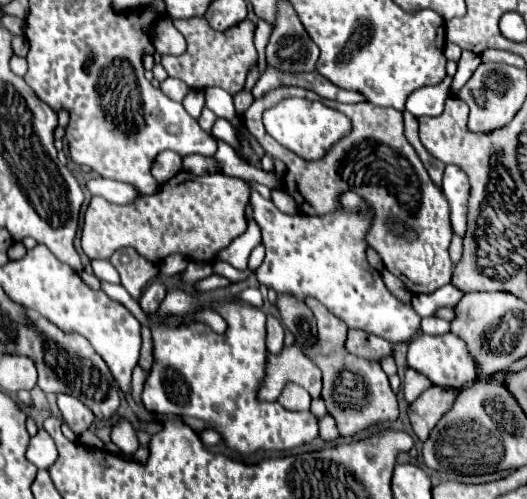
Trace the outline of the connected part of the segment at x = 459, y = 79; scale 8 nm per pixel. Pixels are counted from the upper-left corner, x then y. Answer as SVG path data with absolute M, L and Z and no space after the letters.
M464 51L462 53L462 59L460 59L460 65L458 65L458 71L456 71L454 79L452 79L452 87L450 89L454 93L458 93L464 87L464 83L472 77L472 73L474 73L474 69L478 65L480 65L480 55L470 53L470 51Z

